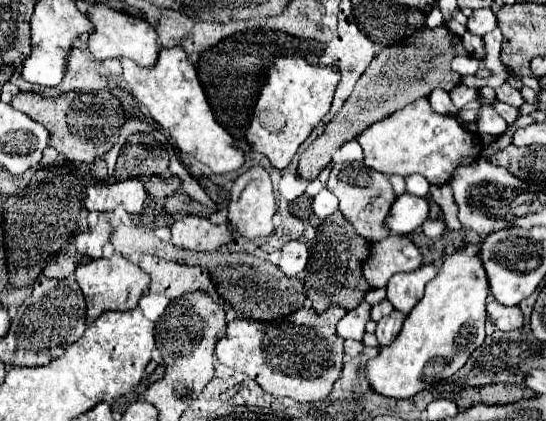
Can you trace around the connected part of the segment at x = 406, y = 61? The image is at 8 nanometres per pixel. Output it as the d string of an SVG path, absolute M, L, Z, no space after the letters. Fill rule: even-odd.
M439 25L437 29L423 27L415 31L407 41L385 47L367 67L367 71L361 75L355 91L351 97L345 101L341 111L327 123L323 135L319 135L299 157L297 165L297 175L305 181L315 179L325 165L331 161L333 153L347 143L349 139L359 137L363 129L369 125L385 119L387 115L395 113L397 109L403 109L411 105L419 97L427 97L435 87L441 87L445 91L451 91L459 81L461 75L453 73L451 69L451 59L457 55L465 55L465 49L461 45L461 39L453 35L445 25ZM341 141L341 143L339 143Z

